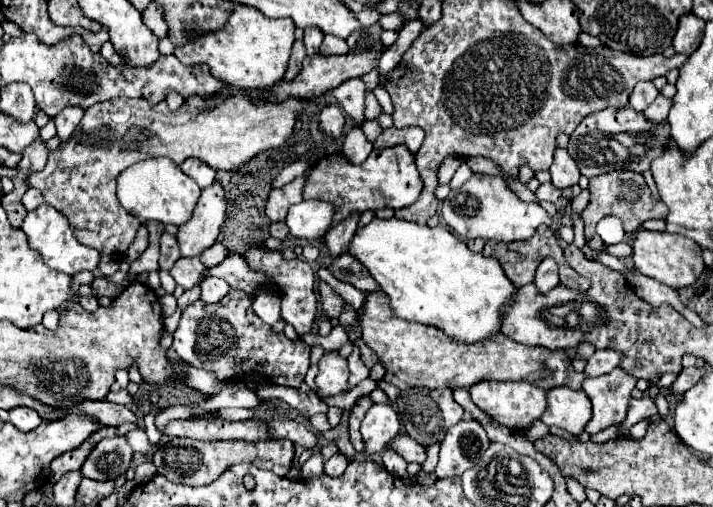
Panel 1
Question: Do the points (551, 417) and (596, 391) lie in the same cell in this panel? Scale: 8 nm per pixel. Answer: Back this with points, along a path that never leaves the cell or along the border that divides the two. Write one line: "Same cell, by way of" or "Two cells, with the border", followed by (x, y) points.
Two cells, with the border (582, 390), (586, 393), (586, 396), (588, 396), (590, 402), (592, 403), (592, 417), (589, 419), (587, 426), (584, 428), (585, 431)

